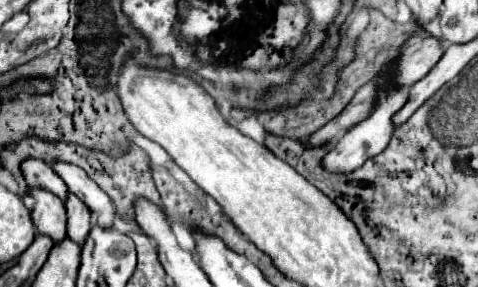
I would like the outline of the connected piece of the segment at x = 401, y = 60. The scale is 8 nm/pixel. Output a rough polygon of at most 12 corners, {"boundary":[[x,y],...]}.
{"boundary":[[435,36],[411,42],[397,58],[401,88],[421,80],[441,60]]}

